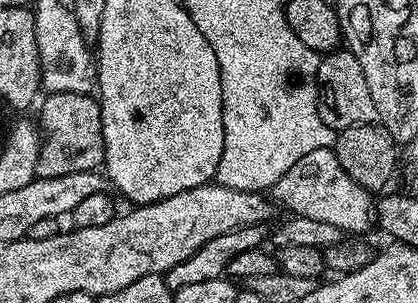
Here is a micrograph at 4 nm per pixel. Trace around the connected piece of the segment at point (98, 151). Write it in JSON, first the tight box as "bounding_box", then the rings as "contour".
{"bounding_box":[36,92,106,177],"contour":[[[76,92],[47,93],[45,97],[41,99],[42,147],[36,160],[37,177],[72,176],[72,172],[97,171],[106,161],[102,107],[99,99]]]}

